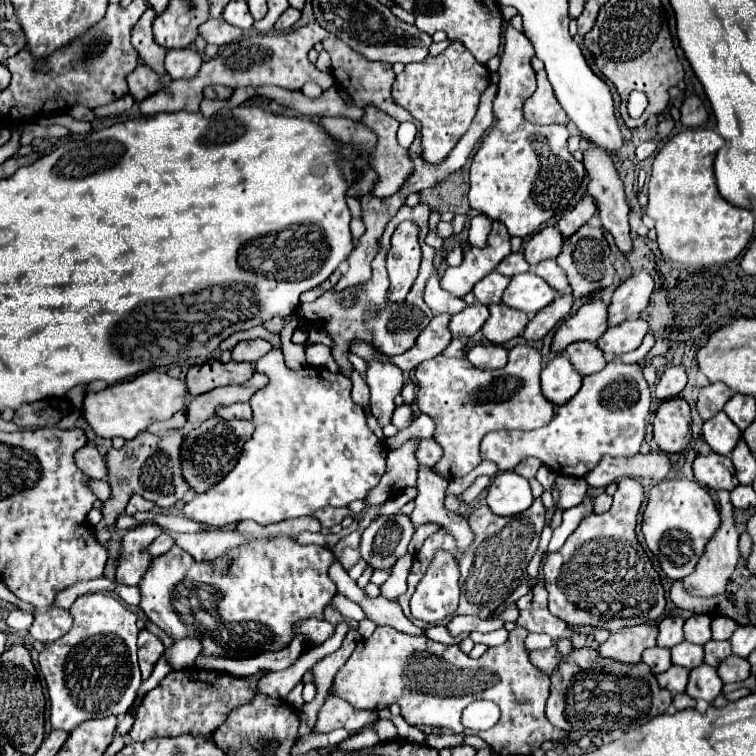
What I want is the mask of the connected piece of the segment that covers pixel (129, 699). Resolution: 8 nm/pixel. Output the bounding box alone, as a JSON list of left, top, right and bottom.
[39,593,141,731]

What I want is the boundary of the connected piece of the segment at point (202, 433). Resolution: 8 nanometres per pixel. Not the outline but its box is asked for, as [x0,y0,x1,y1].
[181,417,255,491]

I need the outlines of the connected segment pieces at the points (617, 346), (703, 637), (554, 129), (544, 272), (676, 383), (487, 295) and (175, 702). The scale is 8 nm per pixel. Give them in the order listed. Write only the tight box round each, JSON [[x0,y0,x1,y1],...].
[[597,317,649,357],[685,615,711,645],[469,25,585,237],[533,259,569,293],[655,365,687,399],[473,271,511,305],[129,671,265,741]]

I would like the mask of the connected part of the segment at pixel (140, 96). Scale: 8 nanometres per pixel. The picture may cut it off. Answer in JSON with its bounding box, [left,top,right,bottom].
[127,65,172,103]

